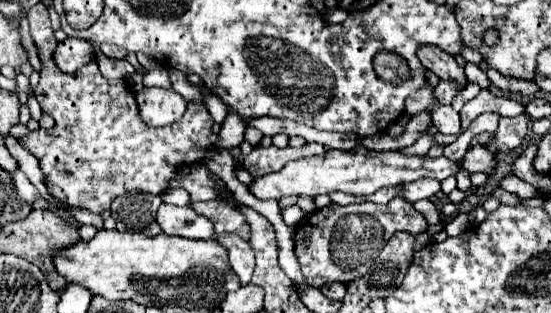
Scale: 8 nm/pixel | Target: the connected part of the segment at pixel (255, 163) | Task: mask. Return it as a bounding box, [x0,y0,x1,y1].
[245,144,327,178]

